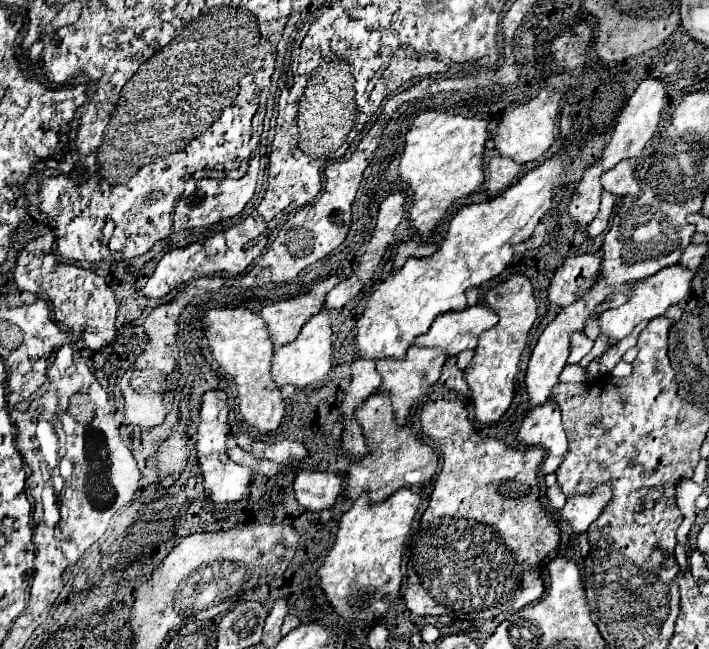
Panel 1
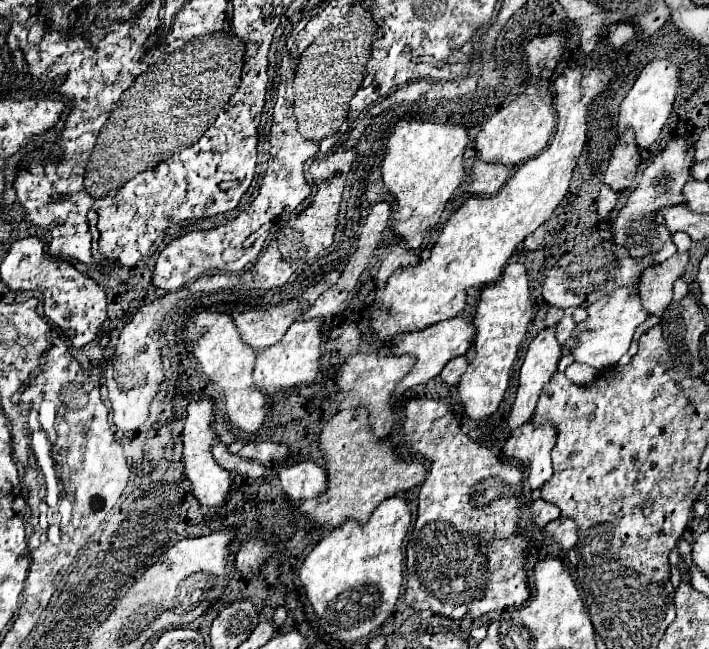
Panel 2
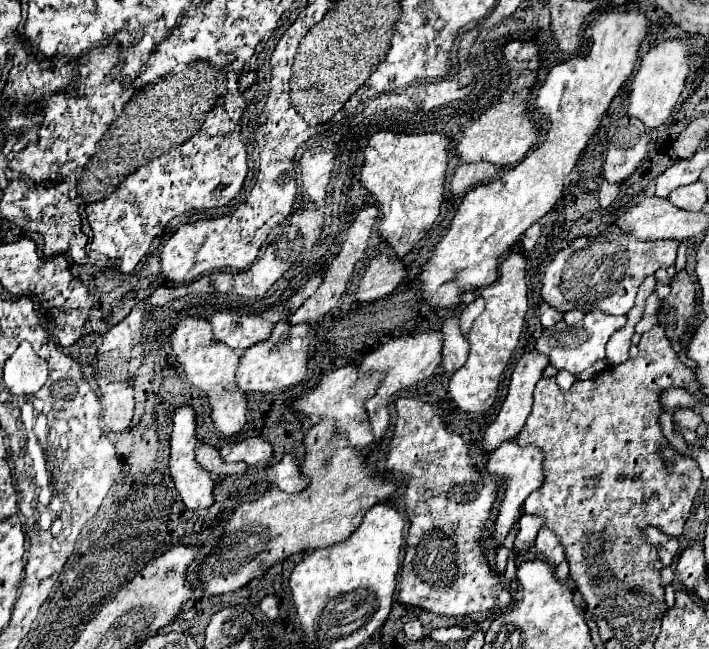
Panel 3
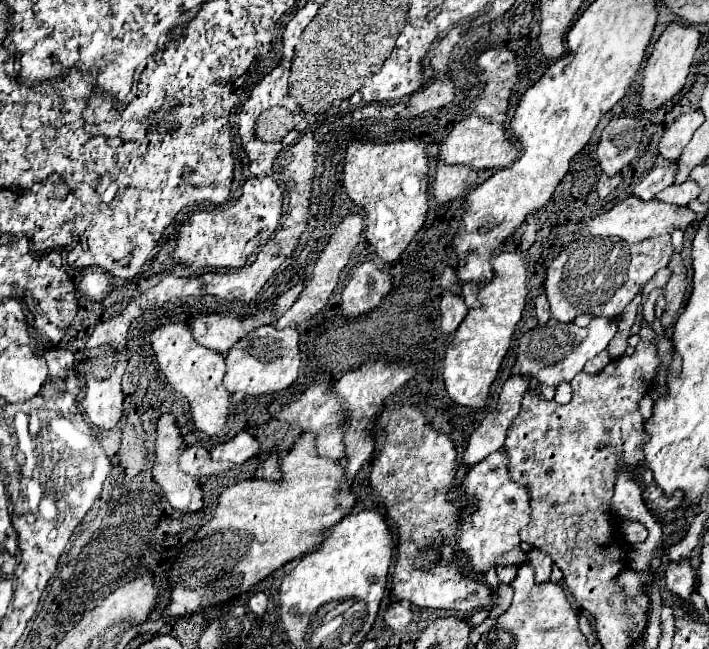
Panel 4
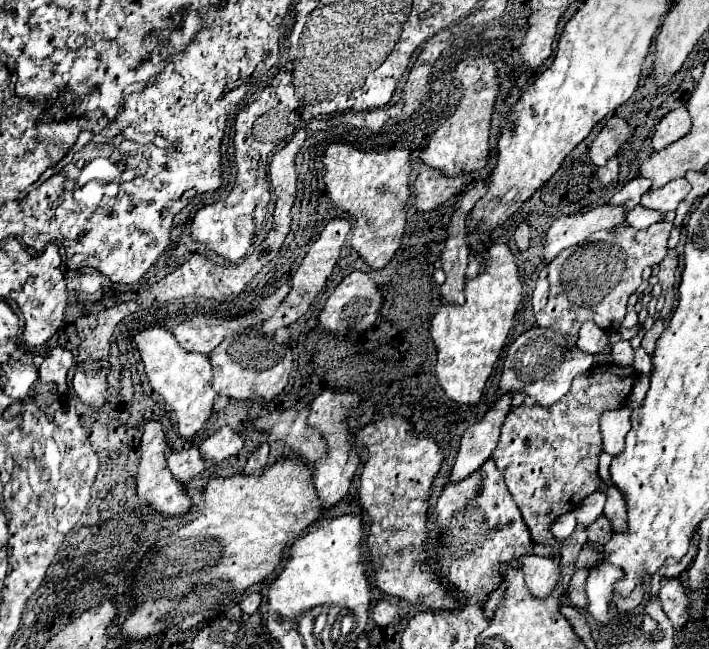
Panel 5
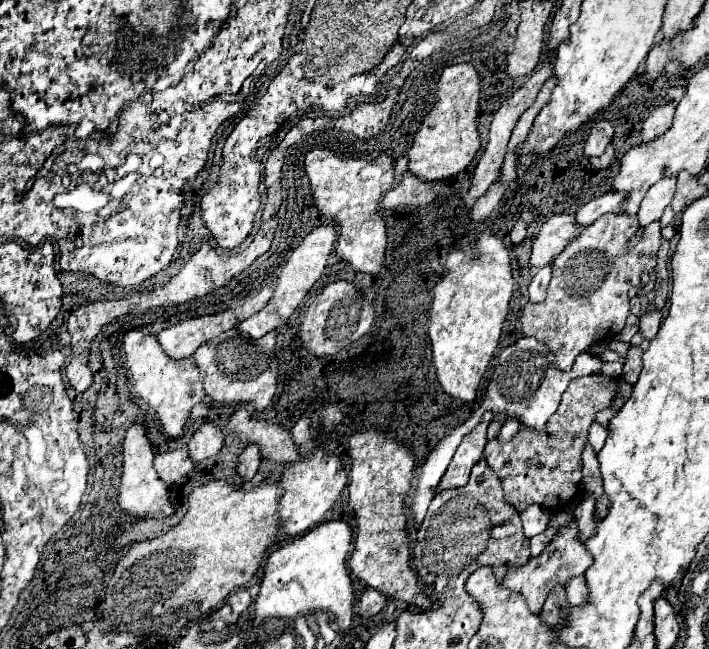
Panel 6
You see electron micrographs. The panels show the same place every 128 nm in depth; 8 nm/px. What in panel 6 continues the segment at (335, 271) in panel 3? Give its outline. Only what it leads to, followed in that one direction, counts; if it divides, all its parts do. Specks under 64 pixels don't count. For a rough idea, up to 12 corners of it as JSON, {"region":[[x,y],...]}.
{"region":[[334,224],[318,226],[280,266],[274,296],[236,326],[260,338],[286,324],[326,268]]}

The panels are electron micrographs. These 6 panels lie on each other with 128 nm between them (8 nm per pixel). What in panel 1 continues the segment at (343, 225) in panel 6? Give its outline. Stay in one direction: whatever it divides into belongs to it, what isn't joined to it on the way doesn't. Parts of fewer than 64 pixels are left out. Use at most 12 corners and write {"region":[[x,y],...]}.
{"region":[[412,120],[398,176],[428,238],[484,182],[486,120]]}

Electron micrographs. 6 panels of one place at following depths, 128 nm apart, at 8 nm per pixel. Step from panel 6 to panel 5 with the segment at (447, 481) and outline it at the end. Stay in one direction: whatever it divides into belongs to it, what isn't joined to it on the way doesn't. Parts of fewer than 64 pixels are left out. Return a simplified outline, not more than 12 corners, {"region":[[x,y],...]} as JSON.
{"region":[[512,394],[464,432],[452,484],[468,478],[496,448]]}

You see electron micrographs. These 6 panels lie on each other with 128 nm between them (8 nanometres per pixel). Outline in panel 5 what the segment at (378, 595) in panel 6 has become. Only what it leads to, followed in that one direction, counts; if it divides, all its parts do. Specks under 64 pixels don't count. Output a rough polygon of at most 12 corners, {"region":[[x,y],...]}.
{"region":[[380,598],[372,608],[378,626],[388,626],[396,616],[396,604]]}

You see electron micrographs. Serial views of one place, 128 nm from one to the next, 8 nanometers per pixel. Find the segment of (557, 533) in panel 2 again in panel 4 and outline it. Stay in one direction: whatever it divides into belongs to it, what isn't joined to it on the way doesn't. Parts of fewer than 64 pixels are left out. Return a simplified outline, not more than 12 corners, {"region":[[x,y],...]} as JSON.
{"region":[[532,548],[528,564],[538,584],[550,580],[552,558]]}

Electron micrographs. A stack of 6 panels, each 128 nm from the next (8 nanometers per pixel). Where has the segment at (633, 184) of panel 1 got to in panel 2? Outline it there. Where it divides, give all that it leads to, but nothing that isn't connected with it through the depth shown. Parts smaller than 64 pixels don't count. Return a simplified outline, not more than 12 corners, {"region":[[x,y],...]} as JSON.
{"region":[[632,128],[616,142],[604,182],[630,188],[640,148]]}

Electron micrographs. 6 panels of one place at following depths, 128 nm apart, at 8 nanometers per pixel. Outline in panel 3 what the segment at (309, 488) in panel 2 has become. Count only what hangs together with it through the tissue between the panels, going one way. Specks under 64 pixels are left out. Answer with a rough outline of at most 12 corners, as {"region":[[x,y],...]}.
{"region":[[286,454],[266,468],[270,484],[284,492],[300,492],[298,458]]}

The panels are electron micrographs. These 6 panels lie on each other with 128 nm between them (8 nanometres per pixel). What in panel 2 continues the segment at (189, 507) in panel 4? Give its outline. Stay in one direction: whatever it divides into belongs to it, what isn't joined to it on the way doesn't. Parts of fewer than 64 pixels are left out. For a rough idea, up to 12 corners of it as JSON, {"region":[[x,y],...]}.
{"region":[[210,400],[188,404],[182,432],[184,478],[200,506],[220,506],[230,472],[216,444]]}

